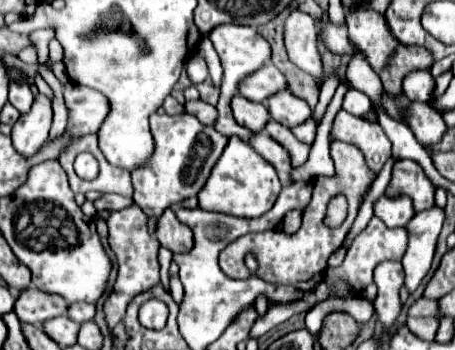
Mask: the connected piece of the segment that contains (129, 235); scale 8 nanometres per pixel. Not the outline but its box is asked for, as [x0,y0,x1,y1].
[105,205,161,327]

